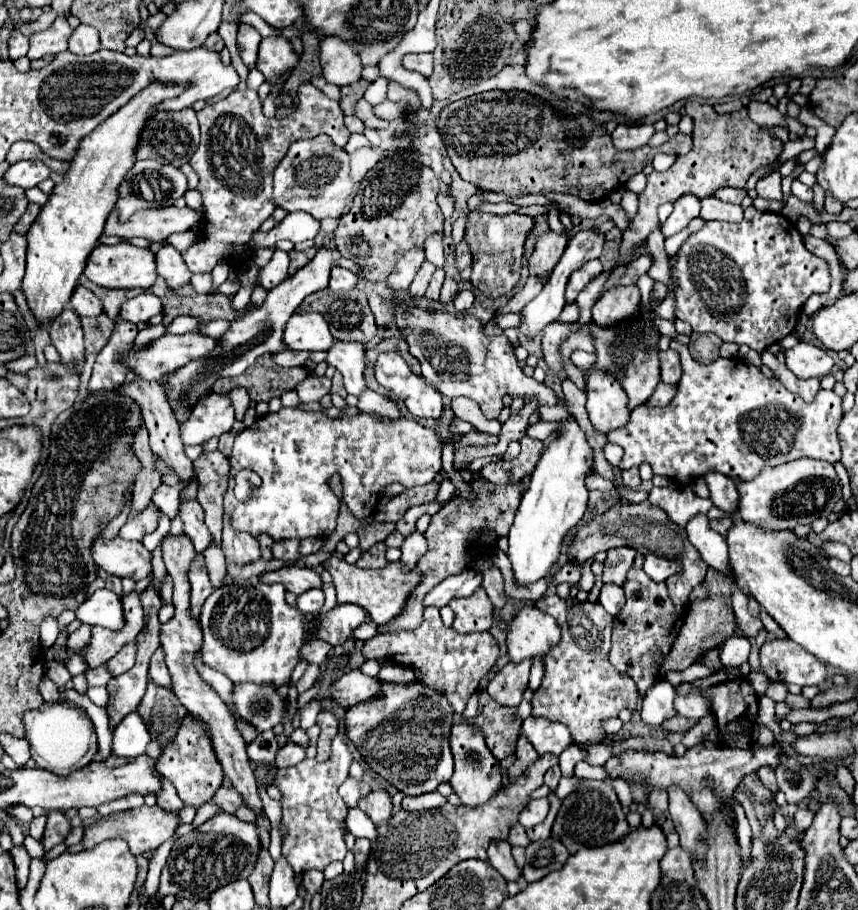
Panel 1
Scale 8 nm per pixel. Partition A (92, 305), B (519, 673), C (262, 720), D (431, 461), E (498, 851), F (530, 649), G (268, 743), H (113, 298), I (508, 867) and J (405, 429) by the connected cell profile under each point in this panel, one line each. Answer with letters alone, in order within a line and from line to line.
A
B
C
D J
E I
F
G
H

